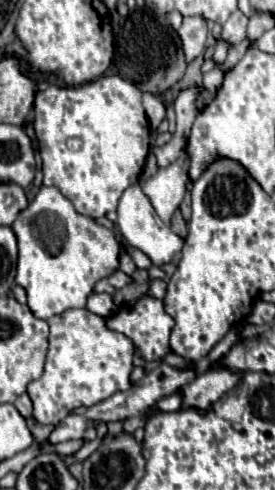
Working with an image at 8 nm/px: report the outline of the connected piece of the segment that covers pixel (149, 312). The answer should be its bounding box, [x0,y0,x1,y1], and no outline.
[106,296,174,360]

